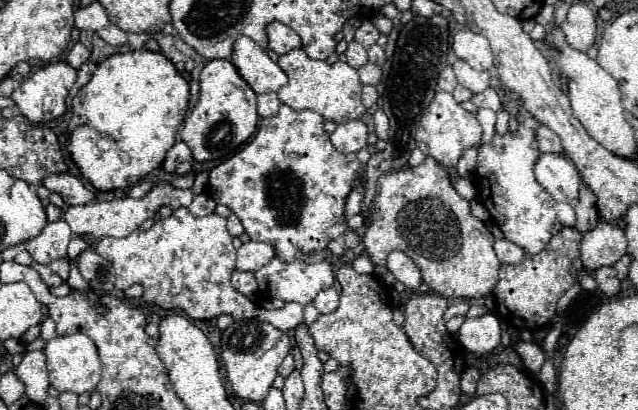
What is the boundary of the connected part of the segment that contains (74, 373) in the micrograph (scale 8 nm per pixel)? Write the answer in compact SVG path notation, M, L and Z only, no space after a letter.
M71 334L57 336L45 346L49 384L59 392L75 392L75 394L91 394L101 380L101 362L97 354L95 342L87 334Z

